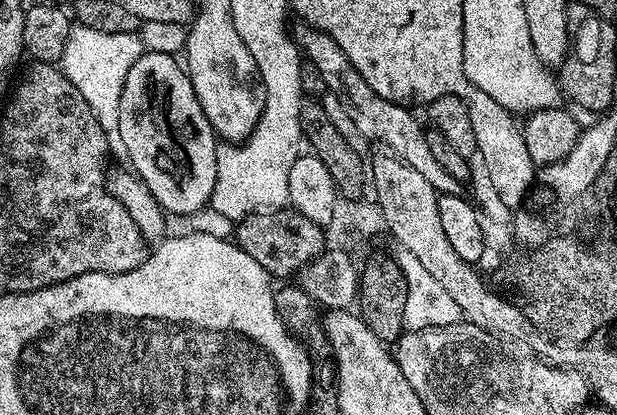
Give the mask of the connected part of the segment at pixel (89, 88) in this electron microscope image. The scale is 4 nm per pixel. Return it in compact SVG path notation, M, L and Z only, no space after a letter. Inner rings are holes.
M73 26L68 33L68 40L64 46L64 58L62 60L62 70L65 77L71 81L82 93L82 97L90 105L90 109L96 114L96 119L103 125L104 130L112 133L116 131L116 120L120 114L120 94L126 81L126 73L138 61L138 57L143 55L145 49L140 43L139 34L136 33L102 33L93 27Z

